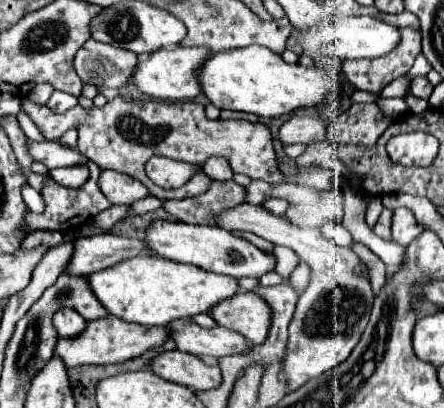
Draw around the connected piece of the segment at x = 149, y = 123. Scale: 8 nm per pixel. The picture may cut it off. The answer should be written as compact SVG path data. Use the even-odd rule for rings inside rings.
M113 98L103 108L85 110L75 106L65 114L53 114L47 106L39 106L31 100L23 100L23 112L31 116L37 128L47 140L57 140L71 126L79 126L79 152L93 160L101 170L111 168L139 178L153 196L165 198L189 198L199 196L211 184L211 178L203 172L203 164L211 156L223 156L235 174L247 174L253 180L265 180L269 184L283 184L285 176L277 168L273 134L263 122L247 120L209 120L205 116L203 104L197 102L153 102L153 100L133 100L133 98ZM151 156L165 156L181 162L189 162L199 170L181 188L165 190L149 180L145 174L145 164Z

